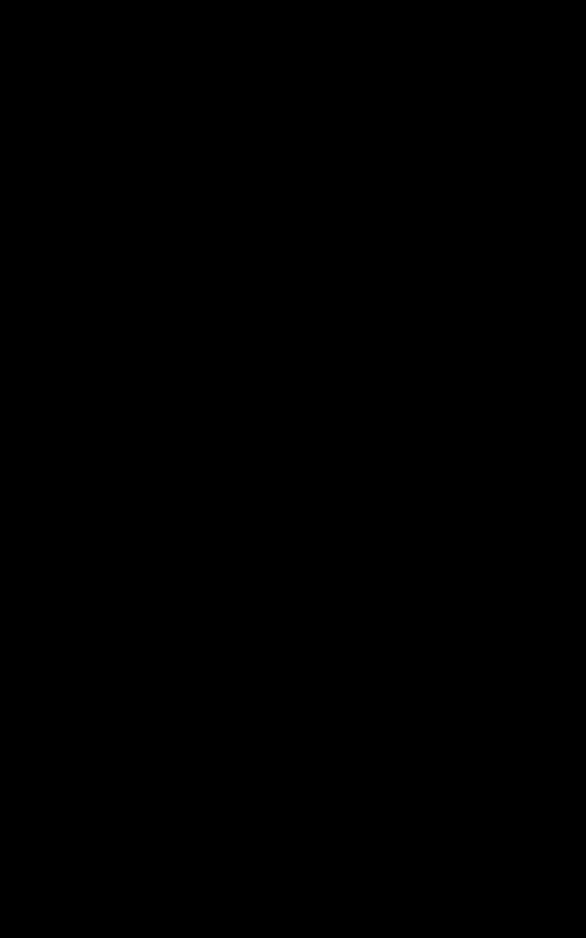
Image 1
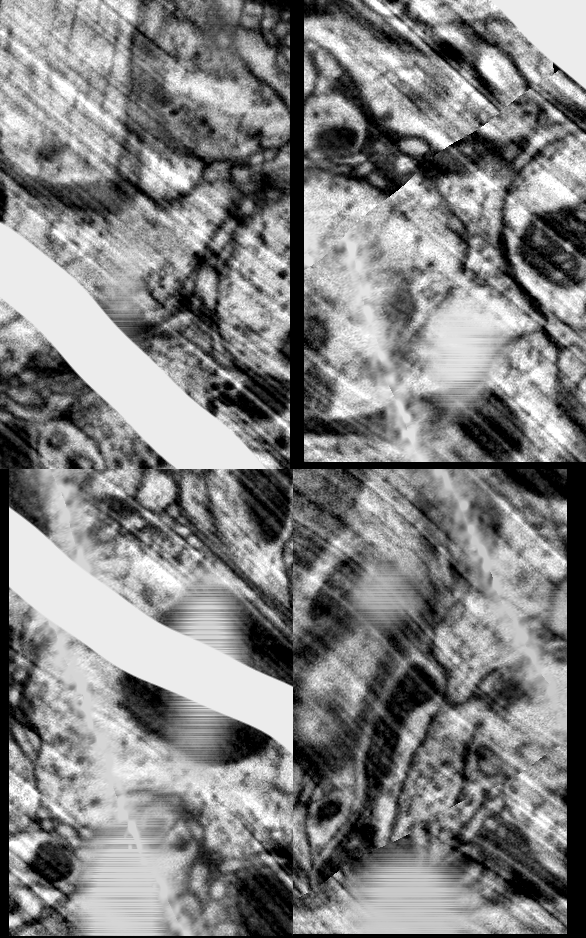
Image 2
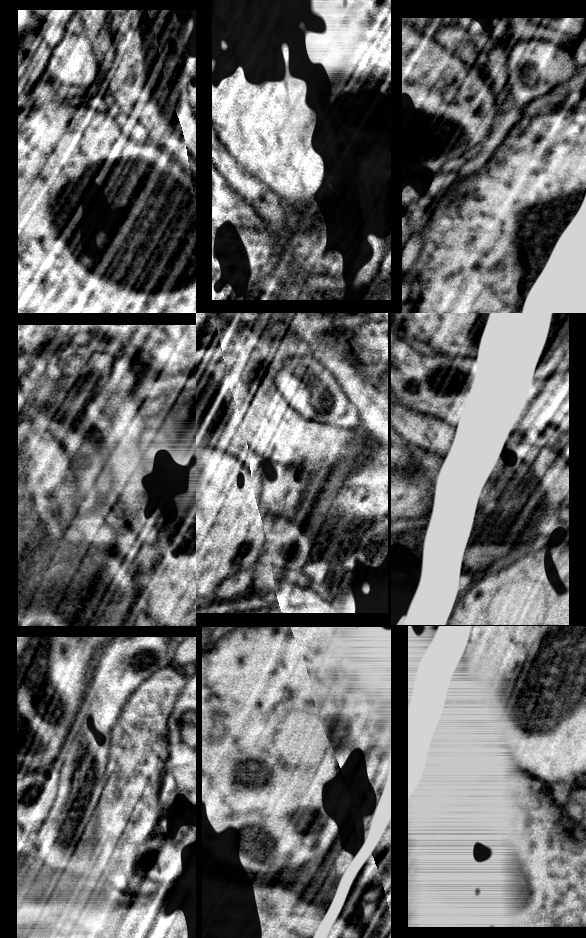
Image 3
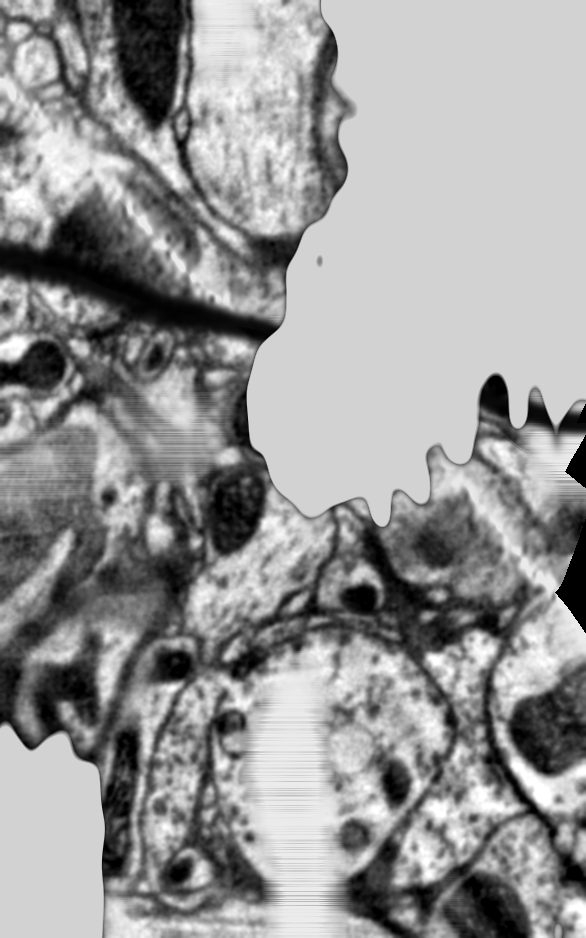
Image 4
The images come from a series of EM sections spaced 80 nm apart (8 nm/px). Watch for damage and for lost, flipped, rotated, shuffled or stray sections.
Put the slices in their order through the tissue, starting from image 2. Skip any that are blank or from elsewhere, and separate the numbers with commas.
2, 4, 3

